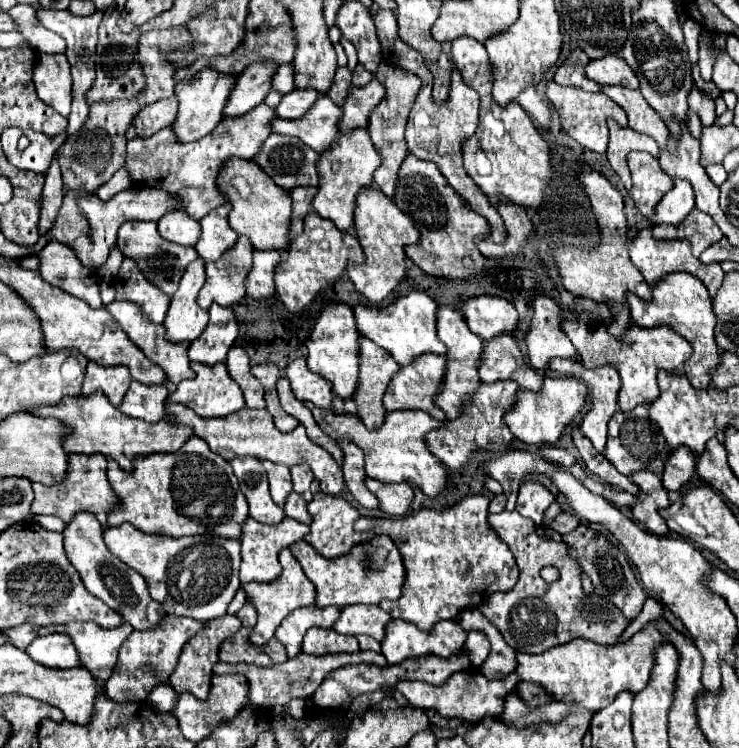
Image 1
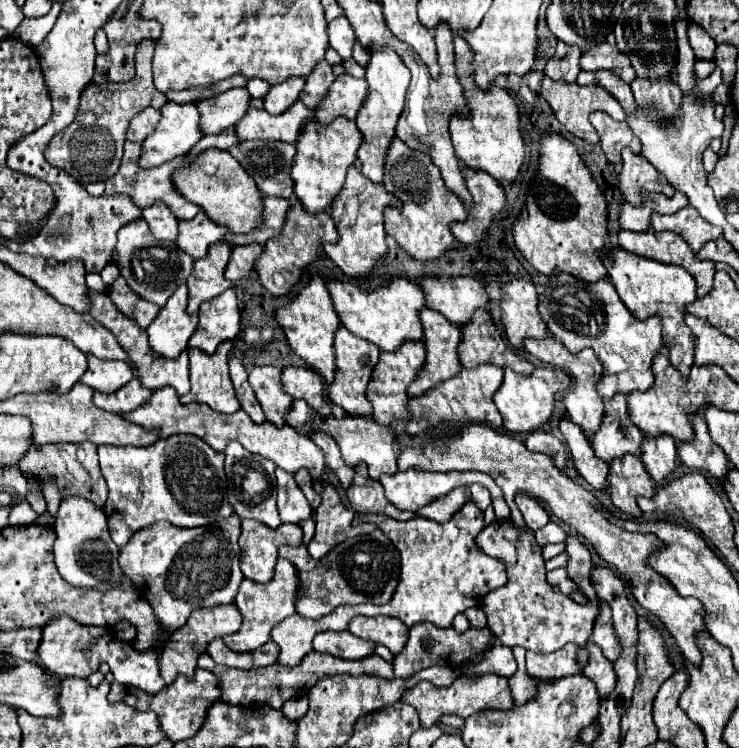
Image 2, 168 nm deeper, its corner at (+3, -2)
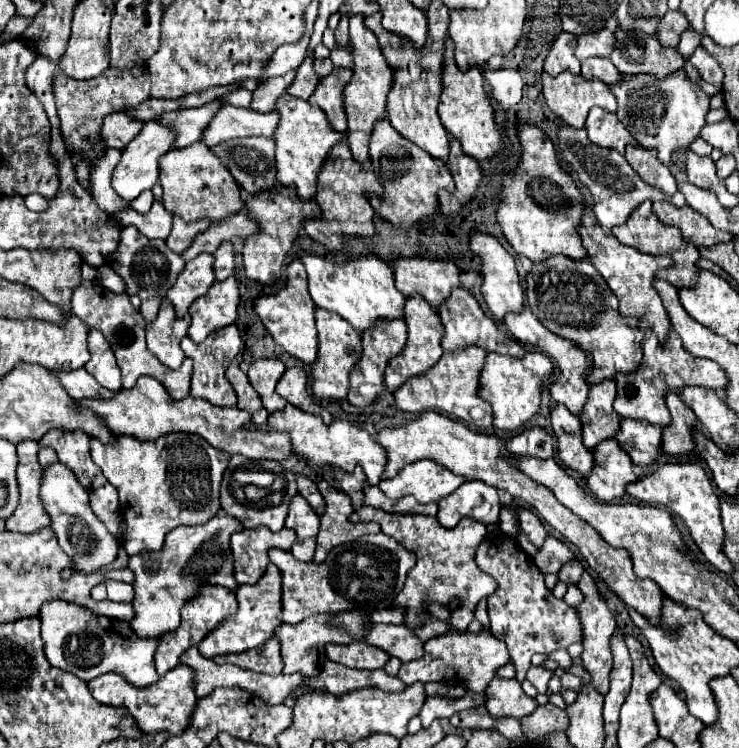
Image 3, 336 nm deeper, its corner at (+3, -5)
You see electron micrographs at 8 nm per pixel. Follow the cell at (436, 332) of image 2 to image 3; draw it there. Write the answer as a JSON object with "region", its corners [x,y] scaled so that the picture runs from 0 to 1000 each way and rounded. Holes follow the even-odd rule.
{"region":[[[551,397],[545,426],[551,432],[551,459],[548,459],[548,467],[526,483],[526,491],[521,491],[521,517],[526,523],[535,523],[537,517],[543,517],[559,501],[575,499],[599,475],[599,467],[597,467],[597,445],[599,445],[597,443],[597,429],[594,429],[589,413],[578,402],[570,402],[570,397]]]}

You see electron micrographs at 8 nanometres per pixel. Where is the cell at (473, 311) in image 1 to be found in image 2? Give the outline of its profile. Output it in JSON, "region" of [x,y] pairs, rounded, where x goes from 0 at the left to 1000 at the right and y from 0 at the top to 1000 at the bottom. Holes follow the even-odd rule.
{"region":[[[570,372],[570,388],[578,398],[578,412],[597,417],[605,428],[627,436],[645,414],[656,414],[662,393],[643,372]]]}

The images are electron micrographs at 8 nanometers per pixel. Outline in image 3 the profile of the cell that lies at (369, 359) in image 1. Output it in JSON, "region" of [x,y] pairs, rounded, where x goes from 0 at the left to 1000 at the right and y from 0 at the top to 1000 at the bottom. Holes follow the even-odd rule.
{"region":[[[426,410],[426,434],[432,448],[432,472],[429,483],[421,488],[421,520],[429,531],[467,533],[472,523],[472,496],[486,483],[488,475],[488,448],[453,418],[445,418],[434,410]]]}

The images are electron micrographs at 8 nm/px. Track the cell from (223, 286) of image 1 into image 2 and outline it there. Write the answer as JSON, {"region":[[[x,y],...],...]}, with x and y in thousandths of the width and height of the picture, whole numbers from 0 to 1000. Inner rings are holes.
{"region":[[[296,324],[288,326],[277,345],[264,348],[261,366],[253,374],[256,382],[256,420],[269,414],[269,406],[277,401],[294,398],[299,390],[313,385],[315,380],[304,374],[304,356],[313,345],[313,326]]]}

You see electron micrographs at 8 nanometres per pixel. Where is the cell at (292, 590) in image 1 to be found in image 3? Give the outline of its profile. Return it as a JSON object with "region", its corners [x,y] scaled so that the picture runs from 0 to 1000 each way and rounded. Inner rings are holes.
{"region":[[[364,755],[359,769],[345,782],[323,782],[318,793],[321,793],[323,814],[321,820],[315,820],[315,825],[307,825],[307,830],[302,830],[299,838],[277,849],[277,854],[269,862],[269,870],[275,878],[288,881],[294,876],[326,873],[326,870],[350,865],[361,854],[367,854],[372,841],[380,836],[380,828],[378,828],[380,822],[380,766],[372,755]]]}

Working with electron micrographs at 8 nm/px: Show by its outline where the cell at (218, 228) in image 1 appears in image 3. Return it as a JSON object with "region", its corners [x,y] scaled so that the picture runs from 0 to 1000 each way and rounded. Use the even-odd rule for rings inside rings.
{"region":[[[234,290],[234,306],[231,306],[229,317],[223,320],[223,325],[237,338],[248,338],[258,328],[261,317],[267,311],[277,309],[283,301],[286,301],[286,295],[258,295],[258,298],[253,298],[253,295],[245,295],[245,290]]]}

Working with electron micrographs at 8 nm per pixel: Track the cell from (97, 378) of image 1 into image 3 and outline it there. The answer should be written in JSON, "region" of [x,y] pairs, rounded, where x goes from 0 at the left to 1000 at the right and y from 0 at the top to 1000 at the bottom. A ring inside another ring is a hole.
{"region":[[[131,440],[120,443],[120,469],[123,469],[123,480],[118,483],[115,493],[131,507],[131,512],[137,517],[161,523],[164,520],[164,499],[158,493],[153,467],[142,456],[139,445]]]}

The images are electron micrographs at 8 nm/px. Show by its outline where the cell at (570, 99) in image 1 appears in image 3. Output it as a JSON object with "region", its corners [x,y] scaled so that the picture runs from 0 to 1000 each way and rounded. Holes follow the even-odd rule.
{"region":[[[759,98],[735,108],[735,127],[746,148],[767,167],[786,172],[800,143],[835,148],[835,135],[816,108],[797,108],[775,98]]]}

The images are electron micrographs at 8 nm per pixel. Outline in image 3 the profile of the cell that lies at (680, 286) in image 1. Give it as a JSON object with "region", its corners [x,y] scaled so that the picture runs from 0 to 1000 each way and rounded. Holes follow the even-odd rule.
{"region":[[[783,301],[783,314],[789,320],[789,330],[794,336],[797,349],[813,365],[813,370],[819,373],[824,386],[835,394],[838,418],[846,424],[859,421],[865,426],[867,440],[881,440],[897,456],[908,443],[908,429],[897,413],[894,397],[889,394],[889,389],[881,381],[881,376],[886,373],[886,362],[900,360],[900,357],[911,357],[911,346],[900,344],[900,341],[867,338],[859,330],[843,328],[835,317],[829,317],[827,309],[813,306],[813,301],[802,301],[802,303]]]}

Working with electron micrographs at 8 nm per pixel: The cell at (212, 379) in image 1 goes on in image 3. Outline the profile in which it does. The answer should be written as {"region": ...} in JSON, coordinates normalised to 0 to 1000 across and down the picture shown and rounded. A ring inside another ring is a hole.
{"region":[[[307,434],[304,440],[296,440],[294,445],[286,445],[280,451],[280,456],[275,456],[272,461],[267,461],[264,456],[258,456],[256,451],[248,451],[245,456],[245,467],[250,472],[250,477],[261,480],[261,507],[258,507],[258,531],[272,531],[286,536],[288,541],[302,541],[302,544],[318,544],[321,541],[321,528],[318,520],[310,515],[304,496],[310,491],[310,485],[318,480],[318,475],[326,467],[326,445],[321,440],[321,434]]]}

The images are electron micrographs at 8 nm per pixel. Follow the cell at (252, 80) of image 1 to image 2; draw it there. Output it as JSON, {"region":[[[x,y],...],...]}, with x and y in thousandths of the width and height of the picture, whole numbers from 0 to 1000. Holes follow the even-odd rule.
{"region":[[[313,118],[294,128],[269,136],[272,174],[275,179],[296,179],[310,168],[318,168],[337,147],[340,126],[334,118]]]}

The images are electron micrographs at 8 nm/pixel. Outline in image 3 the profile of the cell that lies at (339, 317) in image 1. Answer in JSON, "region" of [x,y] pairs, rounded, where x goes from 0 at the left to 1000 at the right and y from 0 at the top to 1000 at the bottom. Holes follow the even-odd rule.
{"region":[[[396,346],[388,354],[388,378],[367,394],[353,394],[342,402],[342,416],[356,429],[359,440],[367,445],[369,456],[380,461],[391,475],[407,480],[410,485],[421,488],[429,480],[429,440],[424,429],[426,405],[415,389],[415,365],[405,346]]]}

